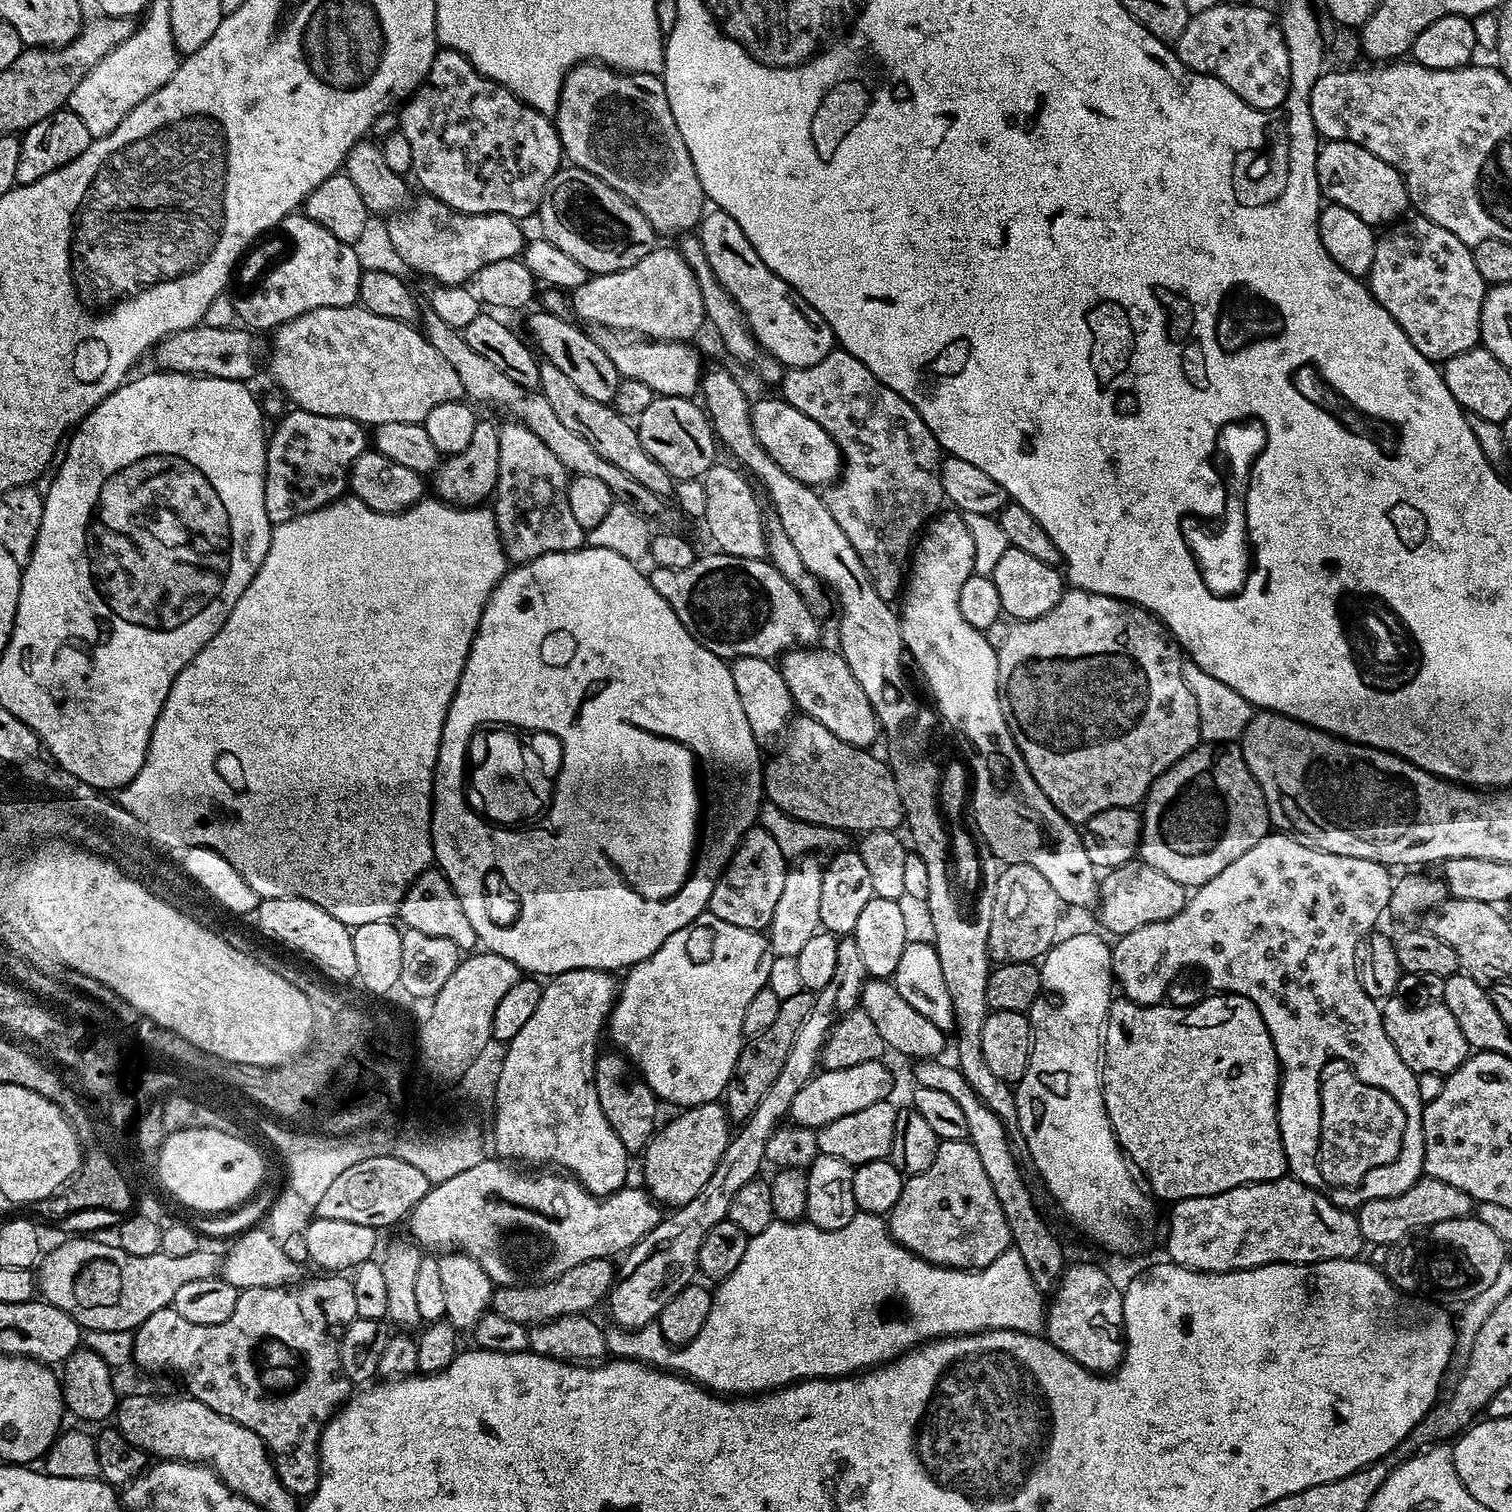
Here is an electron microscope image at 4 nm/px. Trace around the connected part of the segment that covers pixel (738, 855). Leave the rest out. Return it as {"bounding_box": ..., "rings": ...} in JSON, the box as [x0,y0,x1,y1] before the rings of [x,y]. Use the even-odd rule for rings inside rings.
{"bounding_box":[707,827,789,929],"rings":[[[749,827],[725,865],[717,885],[707,893],[707,911],[712,912],[714,918],[722,918],[722,922],[730,922],[730,926],[767,929],[768,923],[774,918],[774,906],[782,895],[789,867],[782,850],[778,850],[778,842],[774,842],[764,828]]]}

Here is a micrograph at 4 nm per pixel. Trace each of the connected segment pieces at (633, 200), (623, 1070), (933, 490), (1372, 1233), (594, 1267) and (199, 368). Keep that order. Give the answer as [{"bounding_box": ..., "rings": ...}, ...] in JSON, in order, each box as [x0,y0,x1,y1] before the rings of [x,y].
[{"bounding_box":[554,62,706,238],"rings":[[[581,62],[575,64],[572,69],[566,74],[564,84],[560,87],[558,99],[554,105],[554,113],[556,112],[556,116],[554,115],[554,123],[556,126],[556,133],[560,135],[560,146],[563,155],[566,157],[567,163],[569,165],[581,168],[582,170],[586,170],[590,174],[594,174],[598,178],[602,178],[602,182],[606,182],[606,186],[614,186],[614,190],[618,190],[618,194],[622,194],[622,198],[626,198],[632,205],[635,206],[635,208],[637,208],[638,210],[642,210],[642,214],[650,222],[650,226],[661,237],[673,236],[673,238],[676,238],[679,237],[681,234],[691,233],[693,229],[695,229],[697,225],[699,225],[702,217],[705,215],[706,207],[704,208],[704,204],[706,205],[706,197],[704,195],[704,187],[702,186],[702,182],[698,178],[698,170],[694,170],[694,162],[690,158],[690,150],[686,150],[686,142],[682,142],[682,134],[680,133],[680,131],[678,131],[678,122],[674,122],[674,114],[670,110],[670,98],[666,94],[666,86],[664,85],[663,79],[661,79],[661,77],[657,75],[657,73],[655,76],[655,74],[652,72],[615,72],[614,69],[608,67],[612,66],[605,66],[603,63],[600,62]]]},{"bounding_box":[596,1051,658,1154],"rings":[[[611,1051],[605,1056],[604,1053],[597,1055],[596,1058],[598,1102],[602,1106],[606,1122],[610,1124],[622,1146],[630,1154],[640,1154],[643,1153],[658,1127],[658,1119],[656,1120],[658,1101],[650,1086],[641,1081],[631,1063],[619,1051]]]},{"bounding_box":[778,350,944,602],"rings":[[[834,350],[830,354],[826,354],[826,358],[822,358],[822,362],[814,362],[814,366],[787,369],[780,377],[778,391],[787,404],[794,406],[794,410],[802,410],[802,414],[806,414],[806,418],[814,418],[814,422],[818,422],[818,426],[822,426],[822,430],[826,430],[826,434],[830,434],[830,438],[838,446],[842,457],[842,475],[831,486],[823,489],[822,495],[826,502],[826,510],[830,510],[834,522],[838,522],[838,527],[846,533],[846,538],[850,538],[850,546],[854,546],[854,550],[858,550],[858,558],[862,558],[862,566],[866,566],[866,570],[870,574],[870,582],[874,582],[874,590],[878,590],[878,598],[889,602],[895,601],[895,596],[897,599],[901,595],[906,584],[906,573],[909,571],[910,557],[914,551],[913,541],[917,539],[918,533],[927,525],[928,521],[933,519],[942,508],[944,491],[940,481],[942,449],[939,442],[934,438],[930,426],[926,426],[926,422],[922,422],[918,410],[914,410],[914,406],[910,406],[910,402],[906,402],[906,398],[902,398],[894,390],[890,390],[890,386],[883,384],[866,365],[858,362],[858,358],[854,358],[854,354],[843,350]]]},{"bounding_box":[1354,1174,1474,1246],"rings":[[[1424,1174],[1414,1182],[1414,1186],[1410,1186],[1410,1190],[1390,1198],[1374,1198],[1355,1209],[1354,1215],[1365,1242],[1369,1245],[1391,1246],[1411,1237],[1410,1234],[1415,1228],[1428,1230],[1433,1224],[1446,1222],[1450,1218],[1470,1216],[1473,1212],[1474,1201],[1470,1194],[1466,1194],[1466,1190],[1458,1190],[1458,1186],[1450,1186],[1450,1182],[1442,1182],[1438,1178]]]},{"bounding_box":[491,1260,614,1326],"rings":[[[591,1260],[582,1262],[557,1280],[541,1284],[519,1284],[518,1286],[497,1287],[492,1294],[491,1311],[502,1314],[509,1322],[518,1322],[525,1326],[545,1324],[563,1316],[578,1316],[591,1313],[596,1303],[603,1301],[612,1288],[614,1279],[613,1261]]]},{"bounding_box":[154,323,261,382],"rings":[[[198,323],[193,328],[170,334],[154,349],[155,367],[166,372],[181,372],[187,376],[213,376],[241,382],[251,381],[256,367],[261,367],[260,344],[251,331],[240,326],[219,328]]]}]

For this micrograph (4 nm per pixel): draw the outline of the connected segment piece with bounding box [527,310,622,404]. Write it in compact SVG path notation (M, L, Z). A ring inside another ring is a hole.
M531 312L527 313L528 332L532 335L531 343L538 349L539 355L547 363L558 366L558 370L562 370L562 374L566 374L566 378L570 378L570 382L574 382L574 386L578 386L578 390L586 394L586 398L594 398L594 402L612 404L622 377L614 362L610 362L610 354L606 354L606 350L602 350L602 346L594 342L591 334L587 331L584 333L585 329L579 323L571 319L568 321L564 316L555 316L552 312Z

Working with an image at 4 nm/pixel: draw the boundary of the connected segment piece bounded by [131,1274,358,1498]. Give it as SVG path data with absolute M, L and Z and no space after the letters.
M344 1274L316 1275L320 1276L314 1277L313 1280L306 1281L307 1279L305 1279L299 1286L243 1289L238 1298L238 1306L234 1306L234 1314L230 1314L230 1318L226 1318L226 1322L218 1322L218 1326L198 1326L198 1322L186 1322L186 1318L182 1318L182 1314L178 1314L178 1310L174 1310L170 1306L162 1310L154 1310L154 1314L150 1314L150 1318L146 1318L146 1322L142 1322L134 1330L131 1361L133 1365L145 1368L148 1372L154 1371L155 1368L176 1368L177 1374L184 1379L184 1384L188 1387L187 1395L191 1399L202 1402L206 1406L210 1406L210 1410L246 1426L246 1430L254 1430L254 1434L258 1434L258 1438L262 1438L262 1442L268 1447L278 1478L297 1498L307 1498L315 1492L320 1481L320 1435L327 1426L329 1418L350 1399L350 1391L348 1392L350 1381L340 1371L340 1343L350 1322L358 1319L351 1279Z

